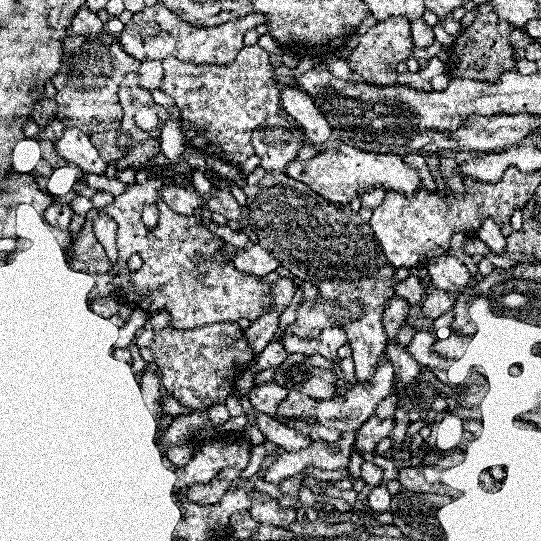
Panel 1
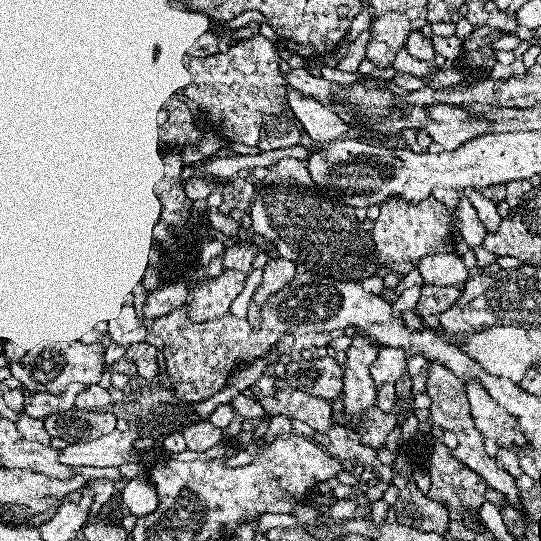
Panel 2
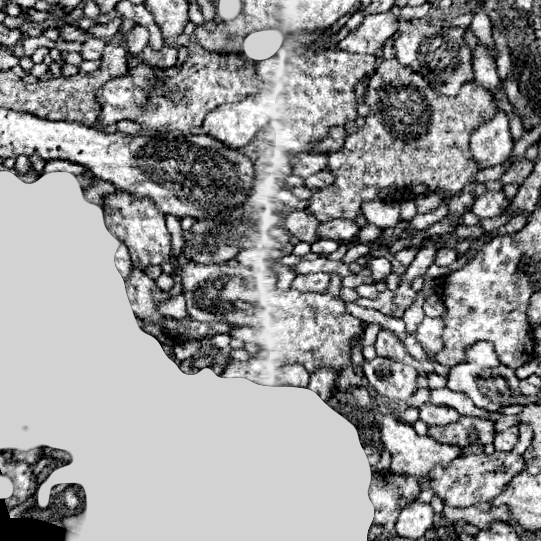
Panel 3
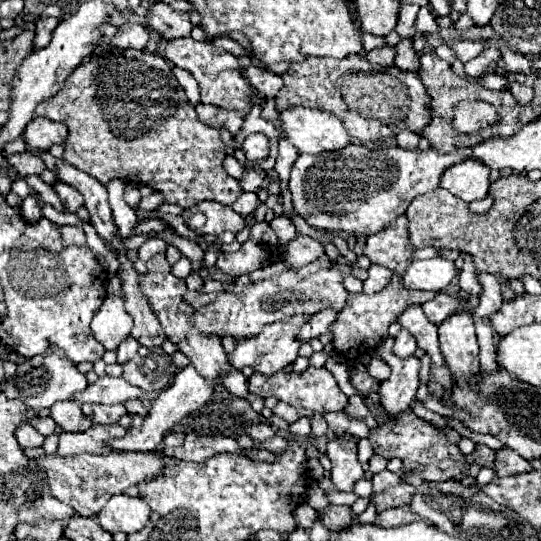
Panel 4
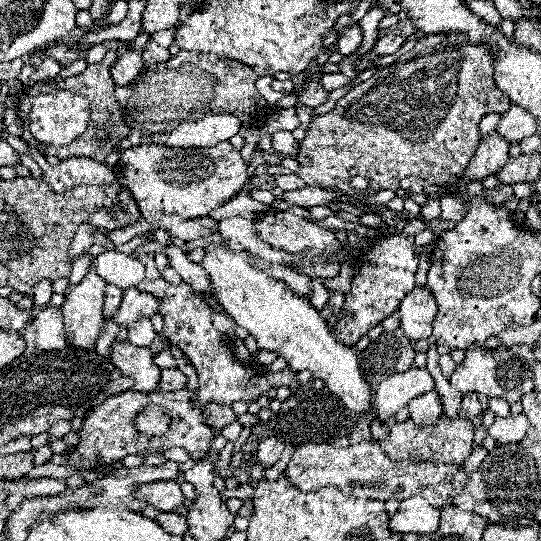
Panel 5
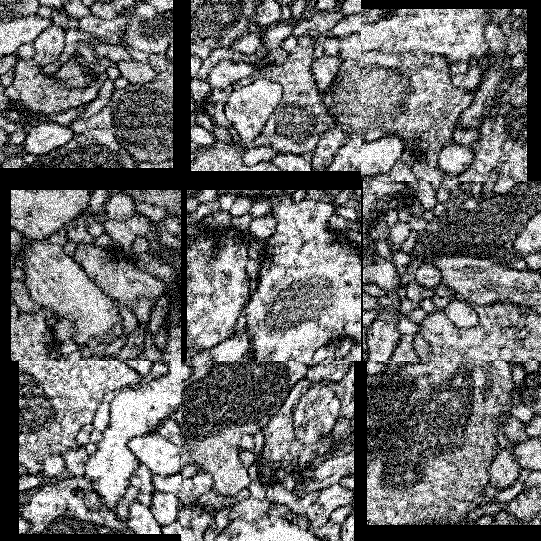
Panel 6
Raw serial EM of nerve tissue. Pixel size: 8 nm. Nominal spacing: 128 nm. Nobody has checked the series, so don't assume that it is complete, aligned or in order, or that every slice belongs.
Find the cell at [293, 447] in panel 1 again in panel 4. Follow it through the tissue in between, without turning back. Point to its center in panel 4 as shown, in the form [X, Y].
[166, 292]

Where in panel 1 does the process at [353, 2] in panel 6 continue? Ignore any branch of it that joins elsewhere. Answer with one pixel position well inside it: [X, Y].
[388, 43]

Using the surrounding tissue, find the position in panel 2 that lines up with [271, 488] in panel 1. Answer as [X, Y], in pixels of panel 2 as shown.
[272, 484]

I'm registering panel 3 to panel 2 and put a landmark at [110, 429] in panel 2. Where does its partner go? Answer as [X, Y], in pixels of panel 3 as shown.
[431, 439]

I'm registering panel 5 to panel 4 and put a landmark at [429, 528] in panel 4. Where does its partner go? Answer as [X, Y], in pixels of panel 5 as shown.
[98, 525]

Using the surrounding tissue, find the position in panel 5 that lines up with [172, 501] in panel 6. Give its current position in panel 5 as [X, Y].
[148, 312]

